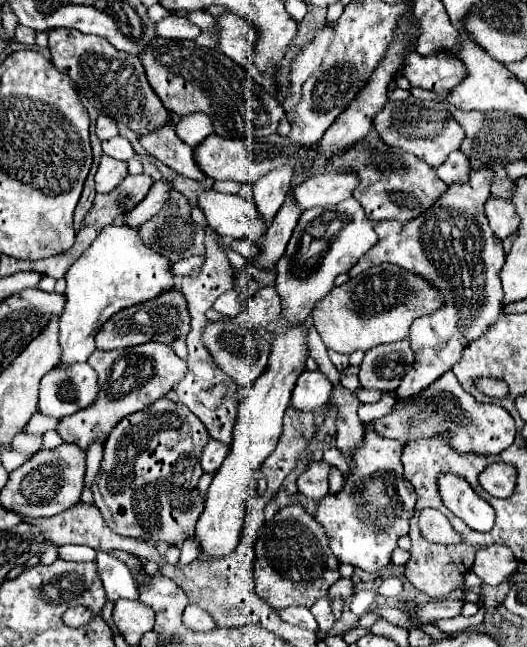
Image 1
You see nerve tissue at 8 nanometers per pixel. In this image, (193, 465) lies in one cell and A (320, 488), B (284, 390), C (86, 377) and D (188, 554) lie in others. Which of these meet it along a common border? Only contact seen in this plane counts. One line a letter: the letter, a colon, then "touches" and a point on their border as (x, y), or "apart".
A: apart
B: touches (199, 516)
C: apart
D: touches (185, 541)

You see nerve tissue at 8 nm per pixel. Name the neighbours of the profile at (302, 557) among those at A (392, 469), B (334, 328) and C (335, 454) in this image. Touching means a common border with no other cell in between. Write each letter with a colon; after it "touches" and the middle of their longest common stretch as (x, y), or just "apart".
A: touches (328, 539)
B: apart
C: apart

